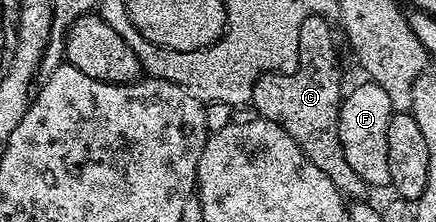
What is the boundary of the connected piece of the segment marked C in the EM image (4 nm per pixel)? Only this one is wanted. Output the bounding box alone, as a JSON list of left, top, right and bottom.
[250,22,369,198]

